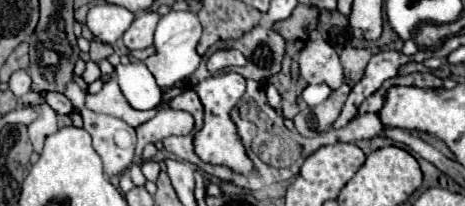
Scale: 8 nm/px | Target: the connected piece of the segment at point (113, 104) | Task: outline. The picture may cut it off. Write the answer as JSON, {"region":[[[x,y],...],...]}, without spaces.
{"region":[[[111,78],[109,82],[105,82],[105,86],[101,88],[101,92],[97,92],[97,94],[87,94],[85,106],[87,106],[89,110],[93,110],[93,112],[111,114],[111,116],[115,116],[115,118],[121,118],[123,122],[127,122],[127,124],[133,126],[133,128],[141,126],[143,122],[151,120],[151,118],[157,114],[155,110],[147,110],[147,112],[133,110],[133,108],[125,102],[125,98],[123,98],[123,94],[121,94],[121,90],[119,90],[119,86],[117,86],[117,82],[115,82],[113,78]]]}

